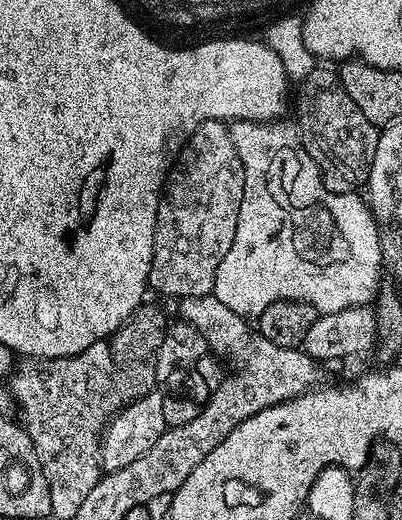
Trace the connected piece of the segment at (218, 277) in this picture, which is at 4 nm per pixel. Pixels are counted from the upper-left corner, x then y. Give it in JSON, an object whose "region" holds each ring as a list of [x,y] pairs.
{"region":[[[237,121],[229,127],[229,135],[235,141],[235,149],[239,153],[239,161],[243,161],[243,201],[239,205],[239,221],[235,225],[235,241],[231,241],[231,249],[227,249],[227,257],[219,261],[219,269],[215,273],[215,285],[213,294],[216,299],[223,301],[231,313],[246,317],[256,317],[280,299],[294,299],[309,303],[322,315],[339,313],[339,309],[351,309],[352,307],[363,307],[374,302],[379,291],[377,282],[383,273],[383,260],[381,258],[381,231],[378,220],[373,218],[369,210],[368,202],[360,199],[360,194],[348,191],[347,193],[335,193],[325,188],[321,180],[321,170],[315,165],[315,161],[307,153],[307,149],[301,143],[301,136],[297,134],[296,126],[285,124],[285,121],[274,121],[272,123],[246,123]]]}

